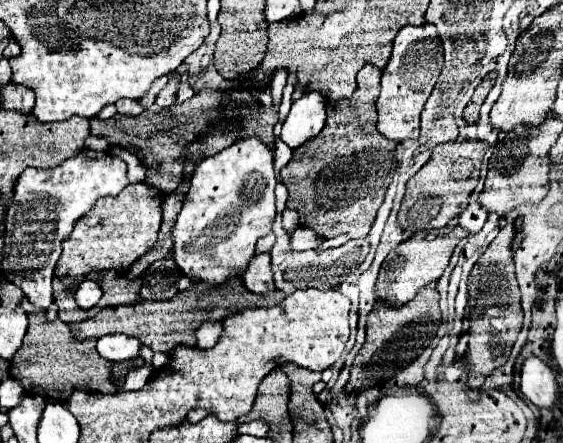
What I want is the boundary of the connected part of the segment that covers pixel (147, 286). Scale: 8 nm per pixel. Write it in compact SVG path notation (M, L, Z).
M163 258L153 262L147 272L141 276L141 298L145 300L171 300L177 294L177 280L179 268L175 266L173 258Z

